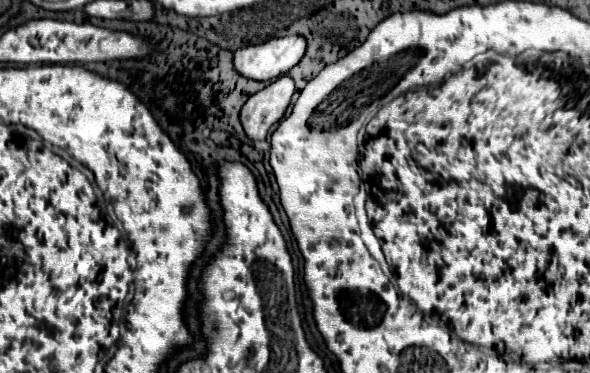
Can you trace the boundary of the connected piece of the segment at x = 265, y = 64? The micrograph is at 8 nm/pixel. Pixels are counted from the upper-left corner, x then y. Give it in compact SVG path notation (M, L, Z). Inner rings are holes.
M302 36L274 38L258 46L246 46L234 52L234 68L244 78L270 82L288 74L304 56L306 40Z

